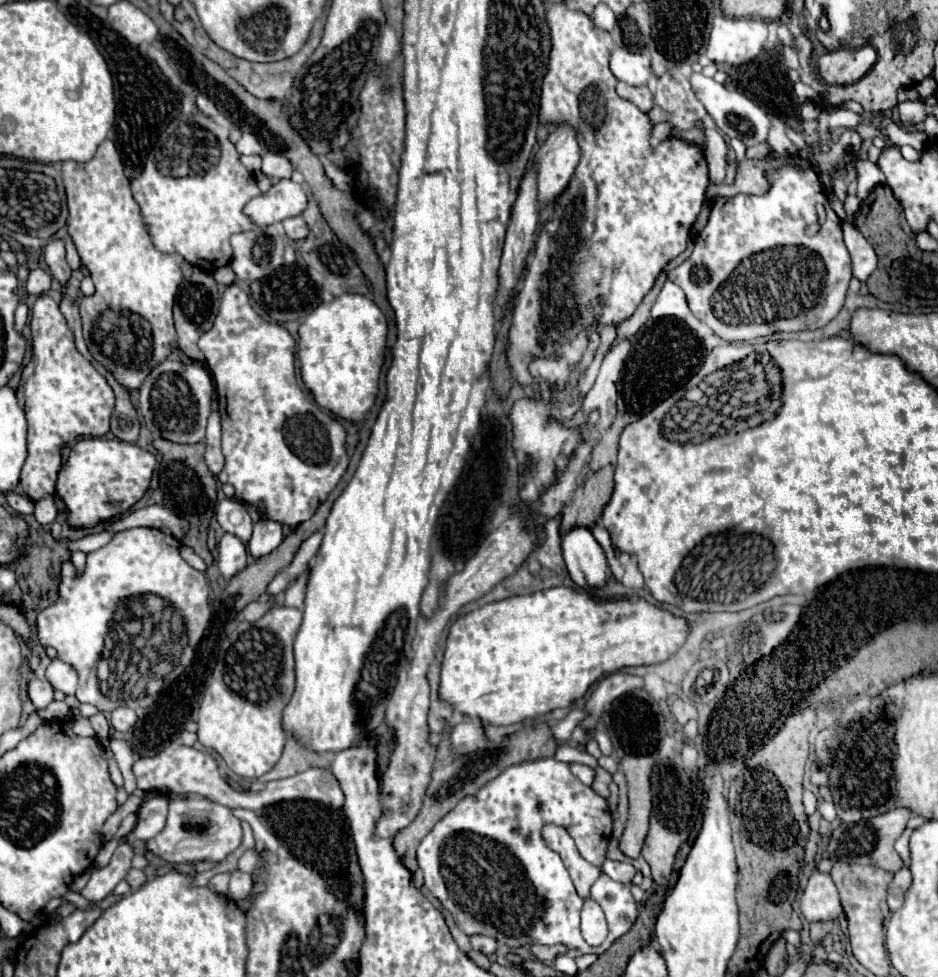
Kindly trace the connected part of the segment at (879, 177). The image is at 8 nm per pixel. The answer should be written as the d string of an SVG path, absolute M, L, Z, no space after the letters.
M857 160L855 169L858 173L857 196L863 201L875 186L885 184L886 178L879 167L869 160Z

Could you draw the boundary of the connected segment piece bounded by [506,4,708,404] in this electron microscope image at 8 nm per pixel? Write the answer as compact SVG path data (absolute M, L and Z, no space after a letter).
M564 4L550 6L550 10L546 12L546 22L550 28L552 48L548 56L548 72L542 80L538 120L540 124L570 124L572 128L576 128L582 156L570 178L570 184L554 204L552 218L540 226L536 248L532 252L532 258L528 260L524 286L518 292L514 304L506 360L512 378L520 386L530 386L534 394L540 394L542 388L528 370L530 362L538 358L556 358L558 348L564 342L572 342L580 332L592 330L588 348L582 354L582 360L570 372L564 388L548 384L550 400L554 404L560 404L570 398L570 394L578 388L580 378L592 364L594 354L600 346L598 328L606 324L618 326L620 322L630 318L642 298L654 286L656 276L662 272L662 268L686 250L690 228L700 214L708 188L708 164L702 148L682 138L670 136L658 146L650 144L654 124L650 122L648 114L644 114L630 100L620 98L614 90L616 78L608 68L614 42L608 32L598 30L586 14L574 12Z

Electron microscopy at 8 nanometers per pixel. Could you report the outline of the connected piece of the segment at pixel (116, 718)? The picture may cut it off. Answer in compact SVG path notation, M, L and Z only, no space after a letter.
M120 706L120 708L112 710L108 718L110 718L112 728L120 730L120 732L126 732L136 724L136 712L132 708L126 708L126 706Z

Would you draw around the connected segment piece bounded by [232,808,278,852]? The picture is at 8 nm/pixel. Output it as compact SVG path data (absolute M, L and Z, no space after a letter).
M234 808L232 810L234 816L238 816L240 820L248 820L252 830L254 830L254 838L256 838L256 850L258 852L276 852L278 850L278 840L276 836L262 826L262 822L258 820L258 816L252 810L242 810L242 808Z

